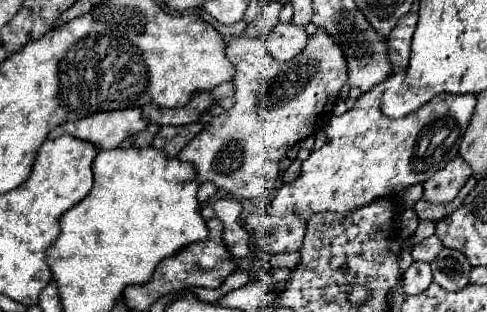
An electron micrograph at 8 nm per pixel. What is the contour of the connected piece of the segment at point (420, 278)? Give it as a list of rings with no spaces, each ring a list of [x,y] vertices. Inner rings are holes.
[[[413,262],[403,272],[403,290],[405,294],[419,294],[433,282],[429,262]]]

